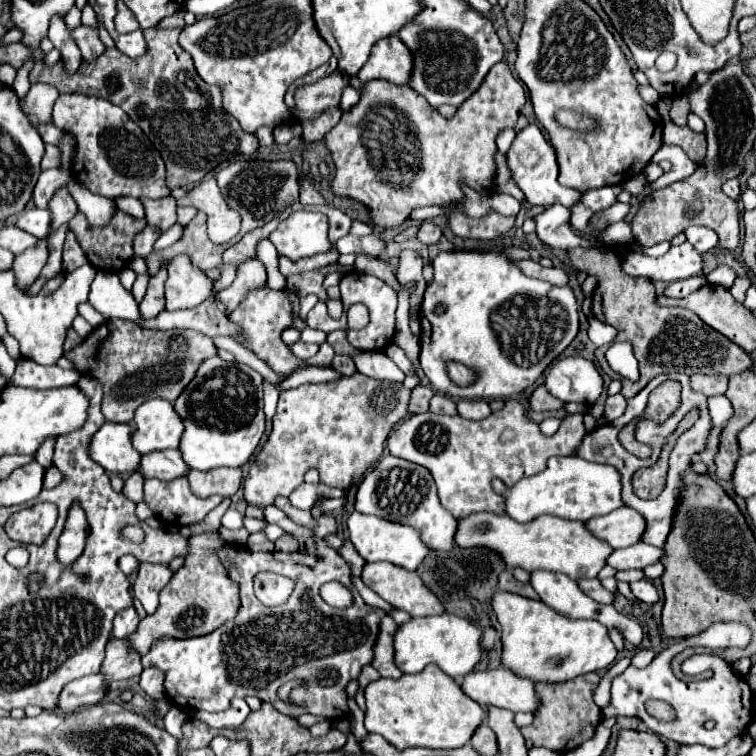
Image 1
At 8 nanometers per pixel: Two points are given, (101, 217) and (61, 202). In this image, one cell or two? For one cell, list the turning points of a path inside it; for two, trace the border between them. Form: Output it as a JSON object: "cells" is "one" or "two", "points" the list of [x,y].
{"cells":"two","points":[[66,185],[67,190],[69,190],[71,196],[75,199],[76,205],[78,206],[78,211]]}

